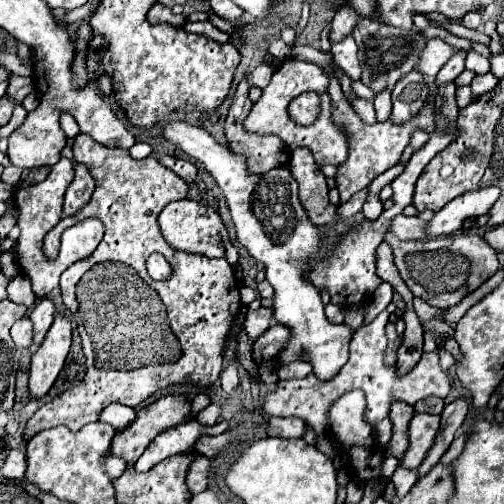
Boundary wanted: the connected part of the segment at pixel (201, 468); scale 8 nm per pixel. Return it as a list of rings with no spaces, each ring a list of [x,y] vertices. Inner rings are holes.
[[[195,456],[189,474],[187,474],[187,488],[191,494],[199,494],[203,490],[207,490],[209,486],[209,478],[211,478],[211,464],[209,458],[205,456]]]

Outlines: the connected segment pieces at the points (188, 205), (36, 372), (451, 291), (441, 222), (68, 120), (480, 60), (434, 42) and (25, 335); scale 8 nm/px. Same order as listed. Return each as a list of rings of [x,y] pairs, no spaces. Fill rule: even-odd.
[[[183,198],[183,200],[175,200],[175,202],[169,202],[161,214],[159,214],[159,228],[161,228],[161,234],[163,238],[167,240],[167,244],[175,250],[183,250],[183,252],[191,252],[191,254],[203,254],[207,258],[225,258],[229,264],[237,264],[237,248],[231,244],[229,240],[229,234],[219,218],[219,214],[209,208],[209,206],[203,206],[195,200],[189,200],[189,198]]]
[[[57,316],[49,328],[43,344],[31,358],[29,370],[29,394],[35,400],[41,400],[57,380],[65,358],[71,348],[71,324],[67,318]]]
[[[385,234],[385,242],[389,242],[389,246],[393,248],[395,266],[409,290],[437,308],[451,308],[459,304],[469,292],[477,290],[501,266],[497,258],[499,252],[491,248],[481,236],[461,234],[453,238],[401,242],[395,234]]]
[[[495,186],[461,194],[435,214],[435,218],[427,226],[427,232],[431,232],[431,236],[449,236],[461,228],[465,218],[487,214],[491,206],[499,200],[499,196],[501,190]]]
[[[65,114],[65,116],[60,116],[61,129],[68,138],[74,138],[80,133],[79,126],[73,116]]]
[[[469,50],[467,52],[467,60],[465,60],[465,66],[469,70],[473,70],[475,74],[485,74],[487,72],[487,60],[483,54],[475,52],[475,50]]]
[[[431,38],[431,40],[427,42],[427,48],[423,50],[423,56],[421,56],[419,64],[417,64],[417,70],[423,72],[425,76],[435,78],[437,72],[439,72],[439,68],[441,68],[451,56],[455,56],[457,52],[461,52],[457,46],[451,46],[451,44],[447,44],[445,40],[441,40],[441,38]]]
[[[29,318],[17,320],[11,328],[11,338],[13,338],[17,348],[21,348],[21,350],[29,348],[33,344],[33,324],[31,324],[31,320]]]

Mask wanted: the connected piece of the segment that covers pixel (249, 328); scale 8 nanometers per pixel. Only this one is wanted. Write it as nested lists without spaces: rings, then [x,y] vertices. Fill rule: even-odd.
[[[257,308],[257,310],[249,310],[245,316],[245,332],[249,334],[249,338],[259,338],[273,320],[273,308]]]

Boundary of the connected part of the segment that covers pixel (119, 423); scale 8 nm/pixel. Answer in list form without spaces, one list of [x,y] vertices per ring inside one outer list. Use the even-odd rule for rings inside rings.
[[[109,404],[107,408],[103,408],[103,412],[99,414],[99,422],[107,422],[111,424],[115,430],[123,430],[125,426],[129,426],[135,420],[135,410],[123,404]]]

